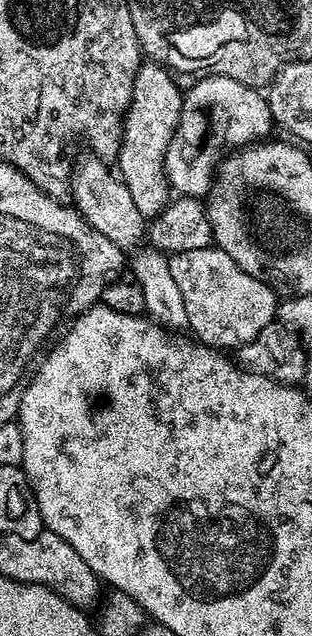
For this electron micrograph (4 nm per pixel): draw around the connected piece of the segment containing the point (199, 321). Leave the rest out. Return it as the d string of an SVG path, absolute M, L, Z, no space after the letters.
M206 246L179 252L169 264L172 277L183 294L188 331L193 331L192 335L200 343L218 350L237 350L274 323L279 312L279 299L273 293L276 291L266 281L242 270L223 249Z

